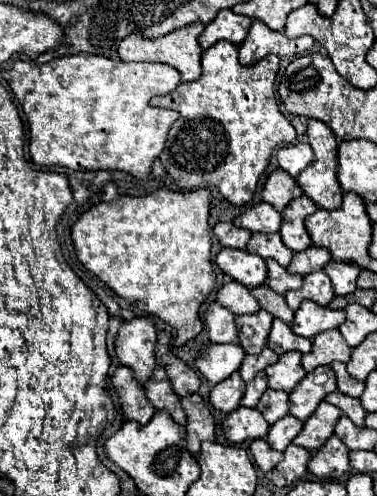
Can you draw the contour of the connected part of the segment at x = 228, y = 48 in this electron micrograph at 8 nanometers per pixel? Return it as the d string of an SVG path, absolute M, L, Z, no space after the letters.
M218 42L204 50L202 54L202 76L194 82L182 82L178 88L166 96L156 96L150 100L152 106L162 106L180 112L180 118L172 124L166 148L158 156L164 170L172 176L174 184L180 190L192 190L202 184L218 188L218 192L234 206L244 206L252 200L256 184L264 174L272 150L276 146L294 144L296 130L288 118L280 112L278 100L274 94L274 80L278 74L278 56L266 56L258 64L244 68L238 62L238 48L230 42Z

